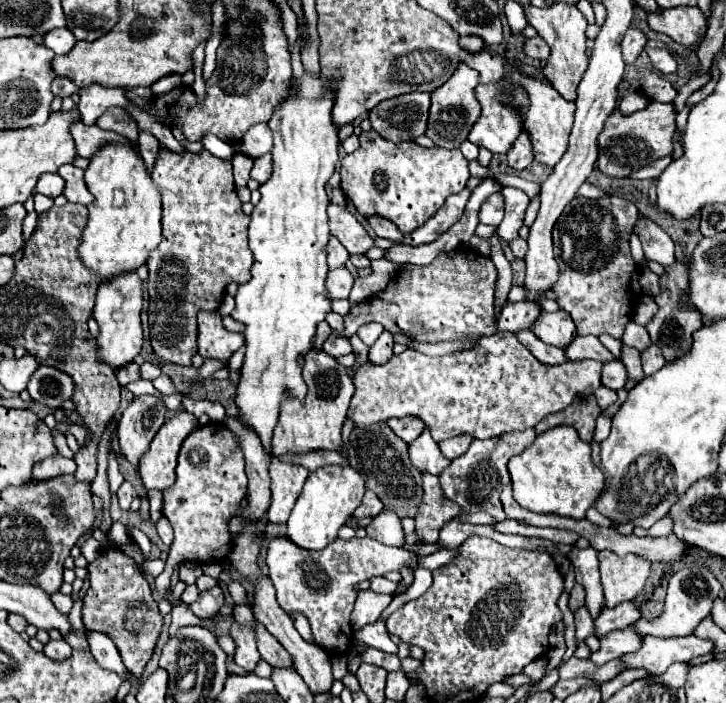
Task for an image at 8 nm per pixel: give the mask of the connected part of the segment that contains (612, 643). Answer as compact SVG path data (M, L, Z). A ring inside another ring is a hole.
M627 627L623 631L609 633L607 637L601 637L601 647L599 647L599 651L591 653L589 661L593 661L597 667L601 667L611 659L621 657L623 653L629 653L629 651L637 649L639 647L639 639L641 637L637 633L633 633L631 627Z

